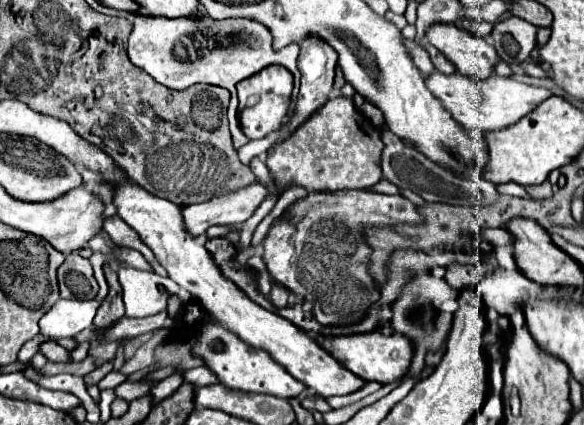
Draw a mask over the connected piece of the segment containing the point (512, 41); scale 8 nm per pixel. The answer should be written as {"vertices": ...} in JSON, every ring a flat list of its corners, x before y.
{"vertices":[[510,17,496,23,492,29,492,41,500,59,508,65,528,61,532,49,536,47,536,31,538,27,520,17]]}

